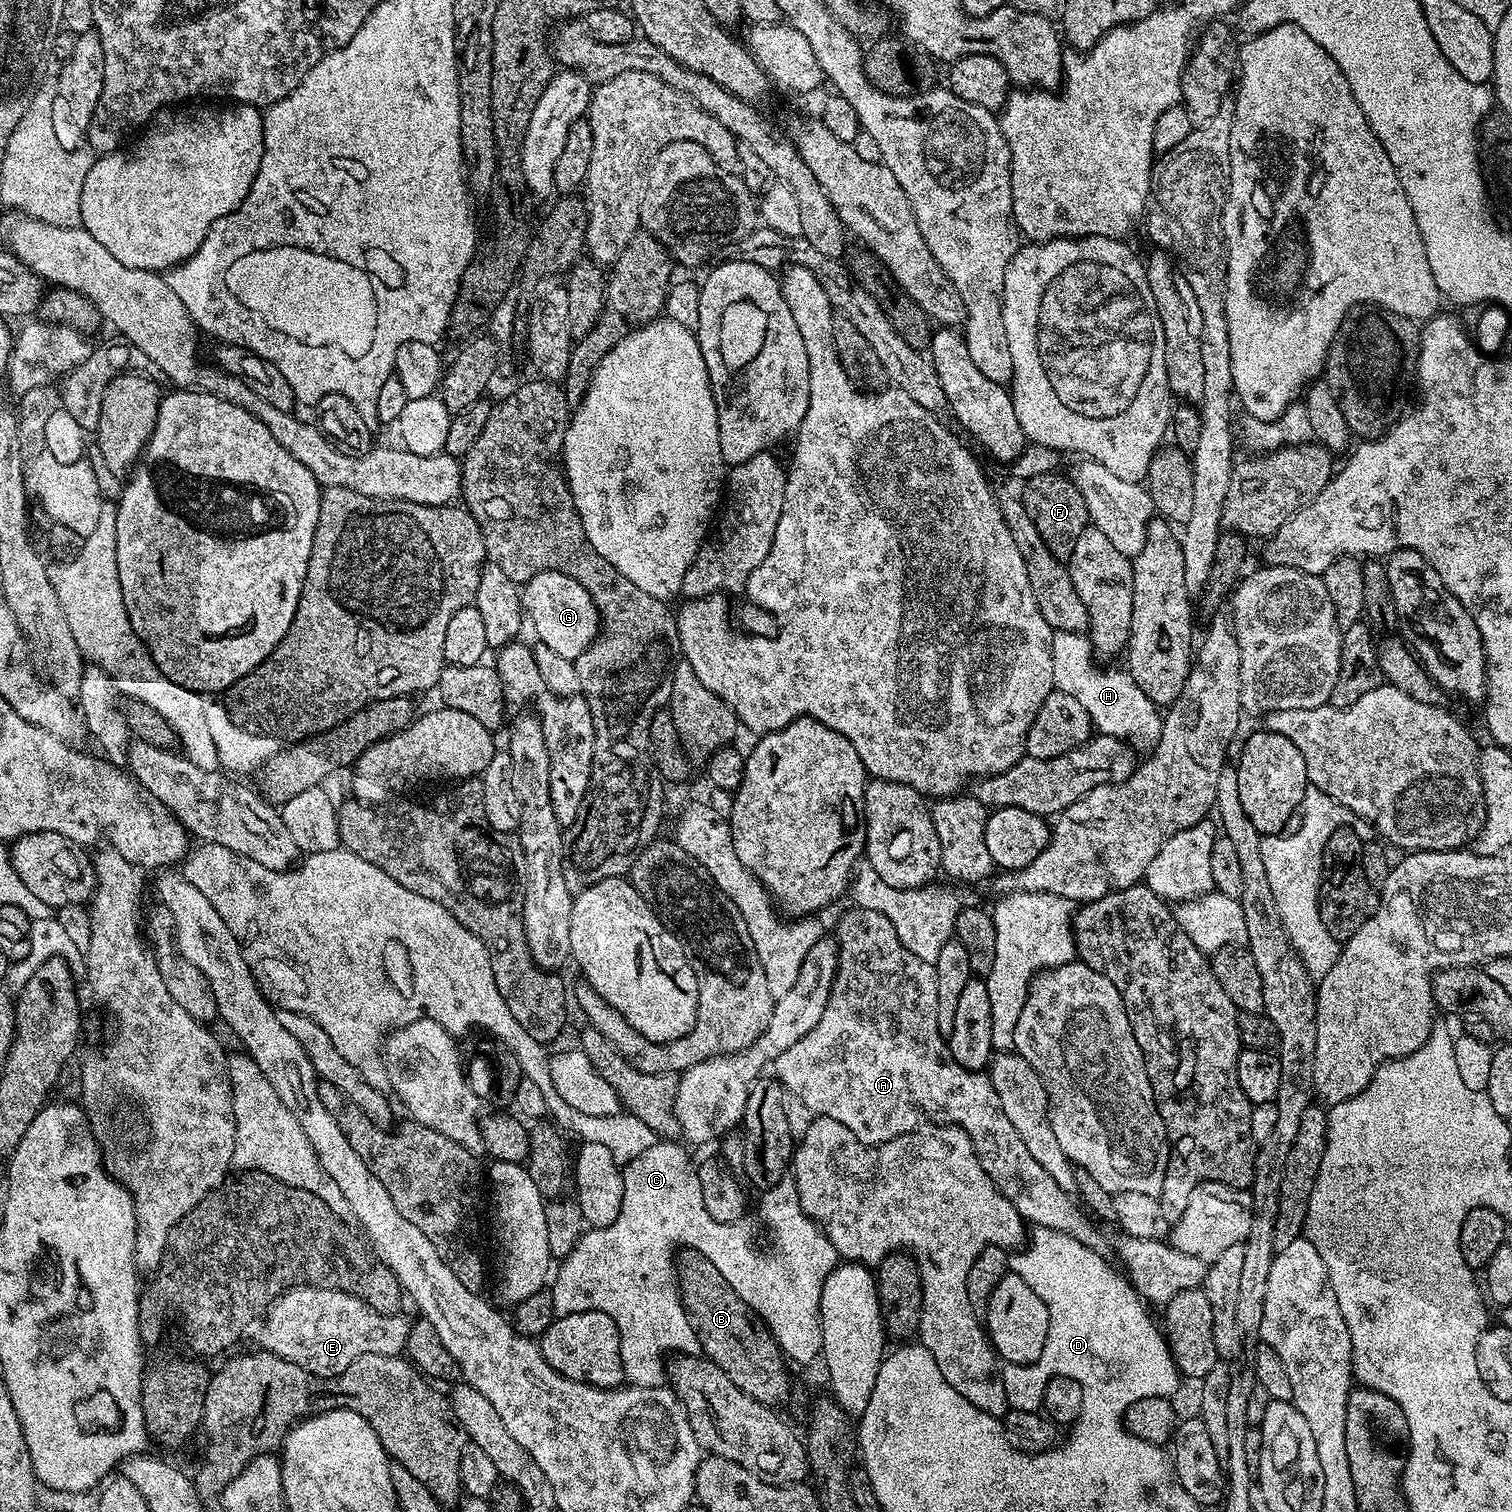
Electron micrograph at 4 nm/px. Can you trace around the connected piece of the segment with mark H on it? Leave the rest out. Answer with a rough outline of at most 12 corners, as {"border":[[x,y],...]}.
{"border":[[1054,630],[1053,689],[1101,734],[1155,743],[1163,717],[1127,669],[1091,639]]}

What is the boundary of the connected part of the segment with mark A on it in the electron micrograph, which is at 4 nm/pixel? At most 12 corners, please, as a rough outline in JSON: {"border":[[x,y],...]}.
{"border":[[891,916],[834,933],[775,1079],[863,1144],[966,1130],[1029,1225],[1092,1244],[991,1075],[954,1062],[936,965]]}

